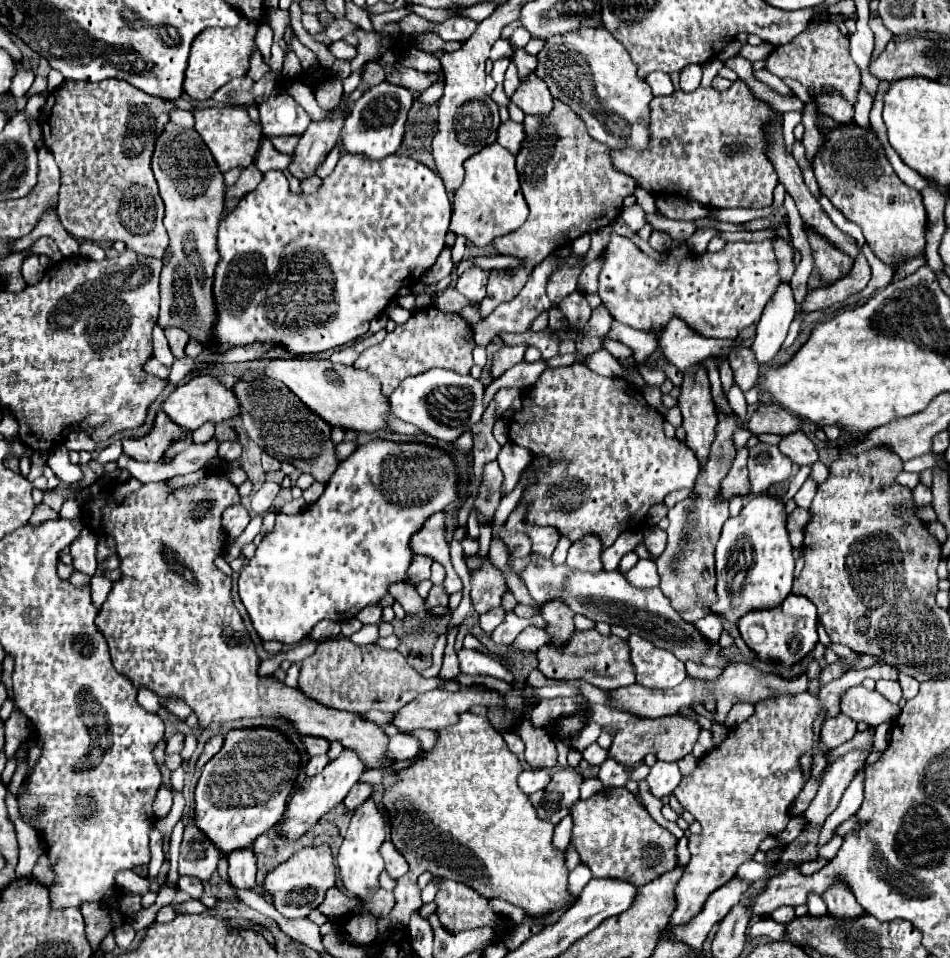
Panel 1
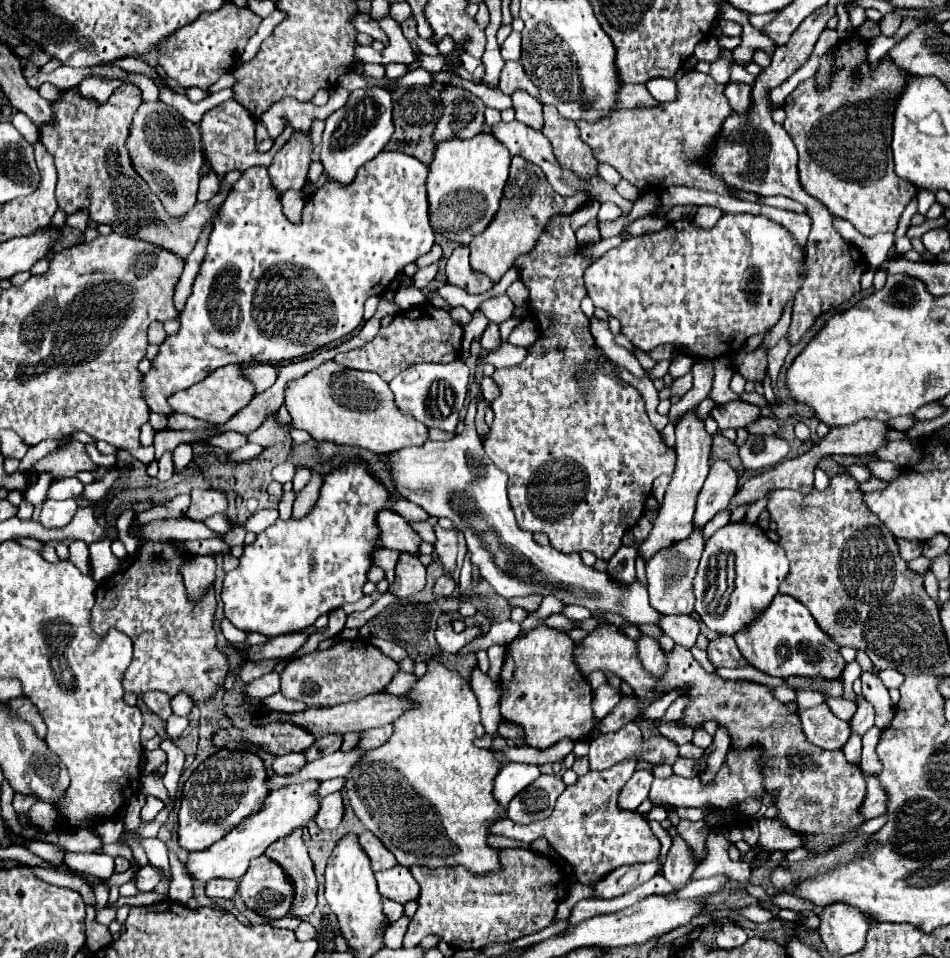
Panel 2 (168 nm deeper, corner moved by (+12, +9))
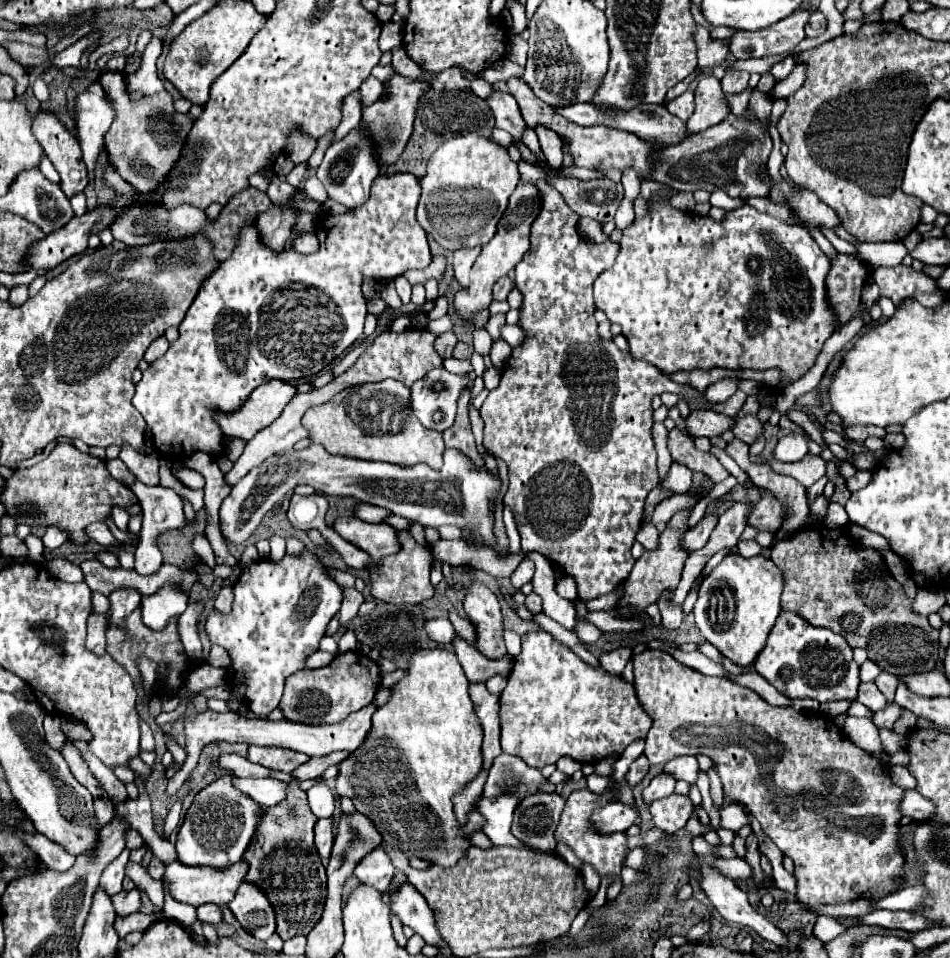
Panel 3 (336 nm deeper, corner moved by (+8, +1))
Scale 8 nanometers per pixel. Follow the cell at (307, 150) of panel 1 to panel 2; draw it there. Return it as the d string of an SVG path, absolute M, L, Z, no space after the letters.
M294 131L292 137L274 155L274 161L268 167L268 171L274 187L278 187L280 193L286 189L296 189L296 191L302 189L312 161L310 159L312 149L314 145L312 145L310 133Z

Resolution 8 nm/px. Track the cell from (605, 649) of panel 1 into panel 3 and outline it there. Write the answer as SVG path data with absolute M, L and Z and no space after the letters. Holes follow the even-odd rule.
M648 649L640 655L634 655L632 661L634 661L634 687L636 687L636 693L638 693L638 699L644 707L644 711L654 721L652 729L648 731L646 749L644 749L644 755L648 757L648 761L654 767L662 767L664 763L668 763L670 759L680 757L680 755L694 755L694 757L708 755L712 759L716 771L718 771L722 785L724 785L724 795L728 795L734 801L742 801L752 811L752 815L760 821L762 831L778 845L778 849L784 855L788 855L794 861L794 865L796 865L794 875L798 879L798 893L796 893L798 901L802 901L806 905L824 905L824 903L850 903L850 901L856 901L856 899L862 899L862 897L880 899L880 897L886 897L890 891L894 891L904 881L904 861L906 859L904 859L904 851L902 851L902 845L900 845L900 839L898 839L898 833L900 833L898 823L904 817L900 813L900 801L904 797L904 789L900 789L892 781L890 767L884 761L874 759L864 749L856 747L850 739L846 739L842 729L832 719L826 719L820 713L806 715L806 713L796 711L792 707L772 707L764 699L760 699L752 689L746 689L746 687L732 683L724 677L702 675L702 673L678 663L674 657L670 657L664 651ZM826 771L848 773L848 777L822 777Z

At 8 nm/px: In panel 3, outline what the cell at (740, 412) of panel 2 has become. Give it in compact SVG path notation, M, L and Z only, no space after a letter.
M692 411L686 419L686 431L692 437L718 437L724 431L730 431L730 423L734 423L732 417L726 417L722 413L714 411Z

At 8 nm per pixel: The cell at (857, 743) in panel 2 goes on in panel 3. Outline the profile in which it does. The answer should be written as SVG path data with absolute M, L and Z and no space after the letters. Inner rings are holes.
M868 659L860 667L860 680L861 682L874 682L874 679L880 675L880 667ZM878 671L878 673L876 673Z

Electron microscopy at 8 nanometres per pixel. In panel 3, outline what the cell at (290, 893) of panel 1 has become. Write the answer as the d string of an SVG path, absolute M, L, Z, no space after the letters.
M242 883L238 887L236 897L228 903L228 909L234 913L242 929L258 941L266 941L276 929L276 919L270 901L252 883Z

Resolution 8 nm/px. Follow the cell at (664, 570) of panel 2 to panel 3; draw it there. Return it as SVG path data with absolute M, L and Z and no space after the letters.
M664 593L658 601L658 609L662 613L662 625L666 629L678 629L680 623L684 621L684 615L682 615L682 609L680 607L674 607L668 599L672 597L672 593Z

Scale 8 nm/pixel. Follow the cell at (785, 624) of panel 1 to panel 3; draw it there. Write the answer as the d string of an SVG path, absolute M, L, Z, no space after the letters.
M782 611L778 615L778 621L768 637L766 647L760 651L754 669L790 699L816 699L820 703L828 703L856 699L858 695L858 663L854 661L846 639L830 629L810 625L790 611Z

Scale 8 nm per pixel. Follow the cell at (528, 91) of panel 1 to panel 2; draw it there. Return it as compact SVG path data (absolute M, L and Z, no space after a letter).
M514 91L514 95L510 95L512 99L512 107L516 111L516 119L534 127L534 129L542 129L542 103L532 97L526 91Z

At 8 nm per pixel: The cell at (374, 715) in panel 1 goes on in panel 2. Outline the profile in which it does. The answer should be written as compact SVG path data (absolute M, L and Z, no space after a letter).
M281 692L267 697L263 703L269 710L277 712L298 713L308 709L304 703L287 699Z

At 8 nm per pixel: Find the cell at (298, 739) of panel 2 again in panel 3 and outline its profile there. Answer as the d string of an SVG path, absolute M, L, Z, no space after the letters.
M250 745L248 747L248 761L258 763L258 765L262 765L266 769L274 769L274 771L292 773L296 767L300 767L308 759L310 759L308 755L294 753L294 751L286 751L286 749L256 747L256 745Z

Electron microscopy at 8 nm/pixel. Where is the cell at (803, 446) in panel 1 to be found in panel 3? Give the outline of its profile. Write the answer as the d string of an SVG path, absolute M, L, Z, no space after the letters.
M752 415L736 417L736 419L734 419L734 425L732 425L732 433L734 433L734 437L742 439L742 441L748 443L748 445L754 443L756 437L758 437L762 431L764 431L762 423L760 423L756 417L752 417Z

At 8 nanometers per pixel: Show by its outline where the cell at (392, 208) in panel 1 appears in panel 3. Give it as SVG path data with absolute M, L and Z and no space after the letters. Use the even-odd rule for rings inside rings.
M396 173L380 175L372 183L370 199L344 215L324 215L318 221L320 251L312 255L300 255L298 251L284 249L280 253L270 251L256 231L256 225L244 227L238 239L238 247L230 259L222 261L222 267L206 279L202 291L194 299L190 311L180 323L180 337L170 343L164 357L154 361L136 385L134 407L142 413L146 425L152 431L154 449L172 461L184 461L188 455L202 451L212 457L224 451L224 433L214 419L214 413L238 411L250 393L270 379L296 381L320 373L332 361L336 361L360 335L366 319L366 301L362 295L362 281L366 277L374 281L388 281L402 275L408 269L424 269L430 265L430 247L426 231L416 221L416 205L420 199L420 181L414 175ZM284 287L300 287L308 291L282 291Z

